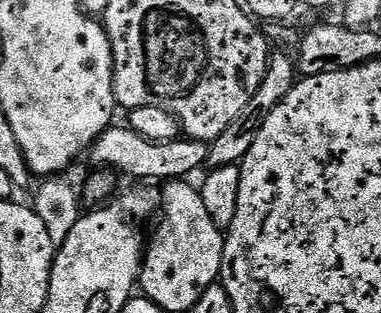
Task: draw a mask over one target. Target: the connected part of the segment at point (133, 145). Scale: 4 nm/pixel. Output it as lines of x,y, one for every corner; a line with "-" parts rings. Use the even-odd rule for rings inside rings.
112,126
95,139
89,149
89,157
103,170
116,174
124,172
135,180
159,180
170,182
191,178
191,175
207,163
208,145
202,140
180,138
173,142
149,142
149,138
141,138
130,126

